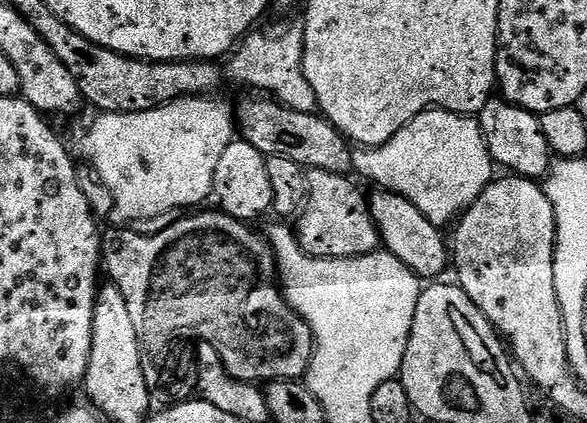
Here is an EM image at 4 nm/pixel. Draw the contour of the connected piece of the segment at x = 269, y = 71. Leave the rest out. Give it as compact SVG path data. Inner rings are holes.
M303 24L288 25L281 33L260 32L251 32L240 42L231 58L233 75L244 76L256 88L253 90L267 91L281 105L286 105L289 109L297 109L303 113L316 113L318 106L314 89L310 87L304 74Z

